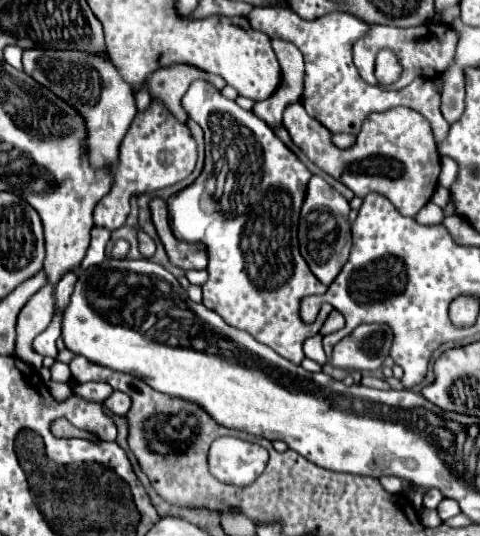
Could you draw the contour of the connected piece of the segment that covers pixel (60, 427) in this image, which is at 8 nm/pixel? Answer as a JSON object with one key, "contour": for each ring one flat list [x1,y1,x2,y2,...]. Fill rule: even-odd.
{"contour":[[65,418,55,420,51,425,51,432,53,433,54,436,59,438,68,439,78,437,88,439,91,441,99,440,98,437,96,437,96,435,94,435,93,433,78,430]]}

